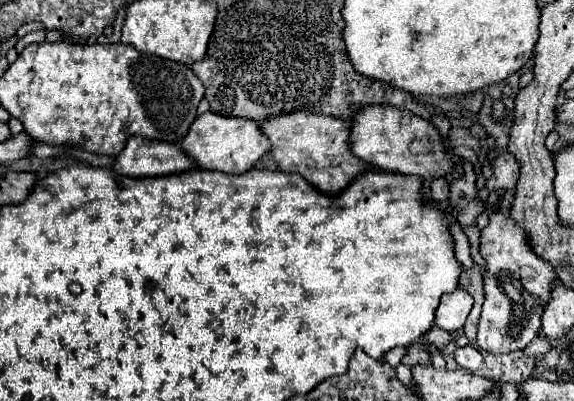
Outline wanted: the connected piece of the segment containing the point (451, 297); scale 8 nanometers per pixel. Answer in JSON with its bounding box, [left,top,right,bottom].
[435,289,473,333]

